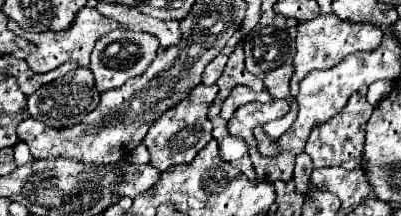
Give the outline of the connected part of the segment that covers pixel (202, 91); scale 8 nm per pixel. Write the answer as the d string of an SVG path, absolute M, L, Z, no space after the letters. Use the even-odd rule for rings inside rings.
M199 85L195 87L195 91L191 91L191 95L187 95L187 99L183 99L183 103L175 105L171 111L165 111L159 119L153 121L149 133L143 139L151 153L153 167L157 167L159 171L167 171L173 165L191 163L191 159L201 151L201 147L211 141L211 121L207 117L207 111L215 95L217 95L215 85L211 87Z

